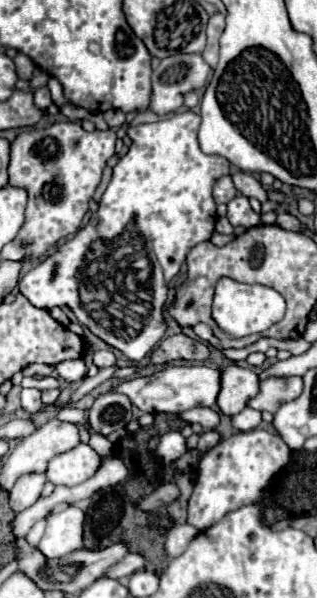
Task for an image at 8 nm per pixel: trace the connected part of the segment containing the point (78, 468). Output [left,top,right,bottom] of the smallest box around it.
[47,444,99,486]

